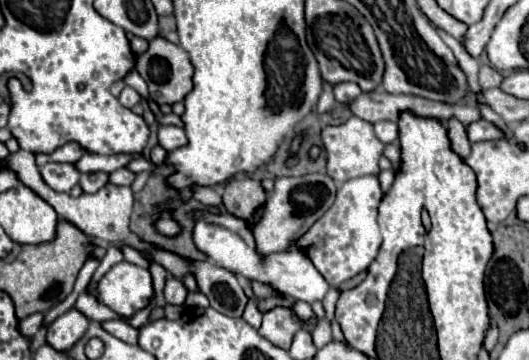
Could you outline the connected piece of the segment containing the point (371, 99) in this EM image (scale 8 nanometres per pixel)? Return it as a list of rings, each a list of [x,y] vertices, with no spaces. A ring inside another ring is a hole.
[[[375,90],[375,92],[369,92],[369,94],[361,94],[355,102],[349,104],[349,108],[353,110],[355,116],[375,124],[375,122],[381,122],[381,120],[391,120],[391,122],[397,122],[399,120],[399,114],[401,112],[411,112],[419,118],[435,118],[439,122],[447,122],[449,118],[457,118],[465,128],[467,124],[473,124],[475,120],[481,120],[481,112],[477,106],[471,106],[471,104],[435,104],[435,100],[423,100],[419,96],[407,96],[407,94],[389,94],[389,92],[383,92],[383,90]]]

